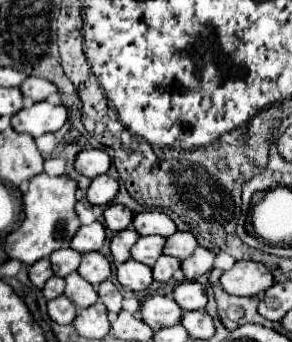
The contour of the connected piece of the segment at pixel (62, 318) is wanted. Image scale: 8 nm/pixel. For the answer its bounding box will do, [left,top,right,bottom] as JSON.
[48,295,78,325]

